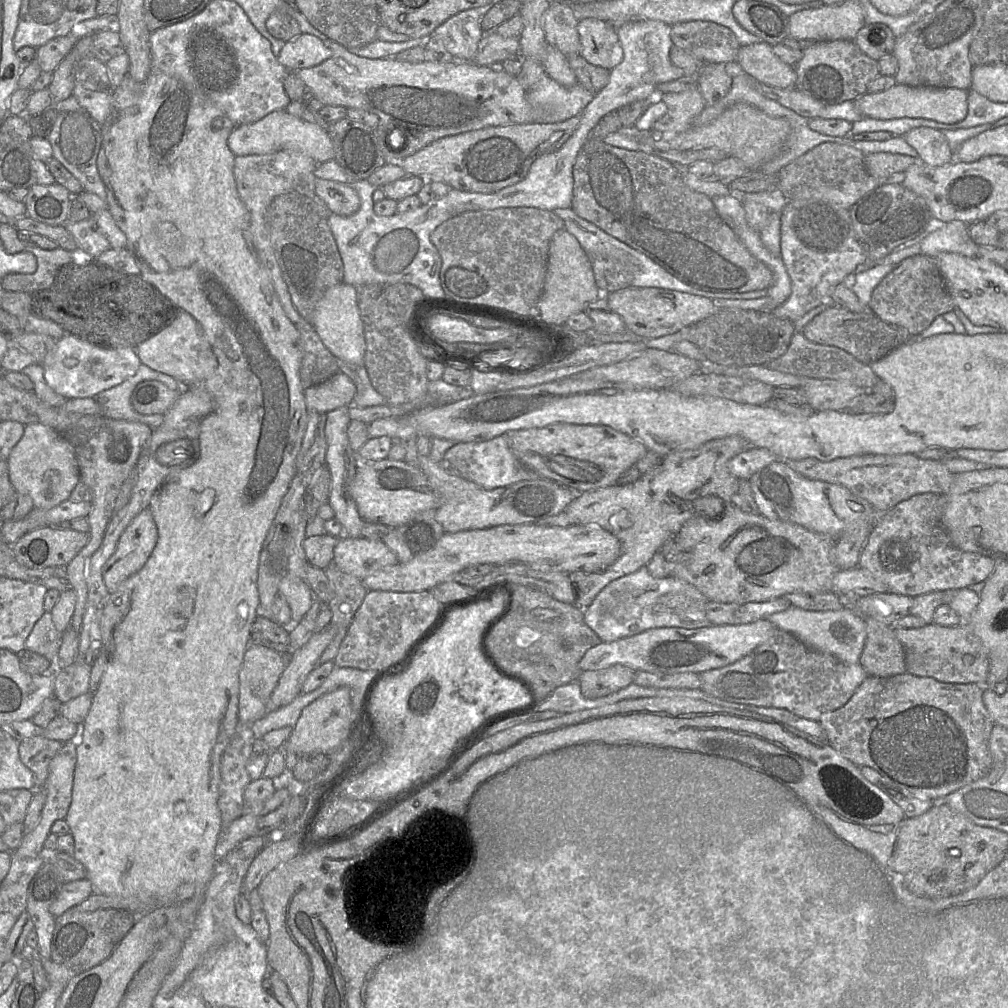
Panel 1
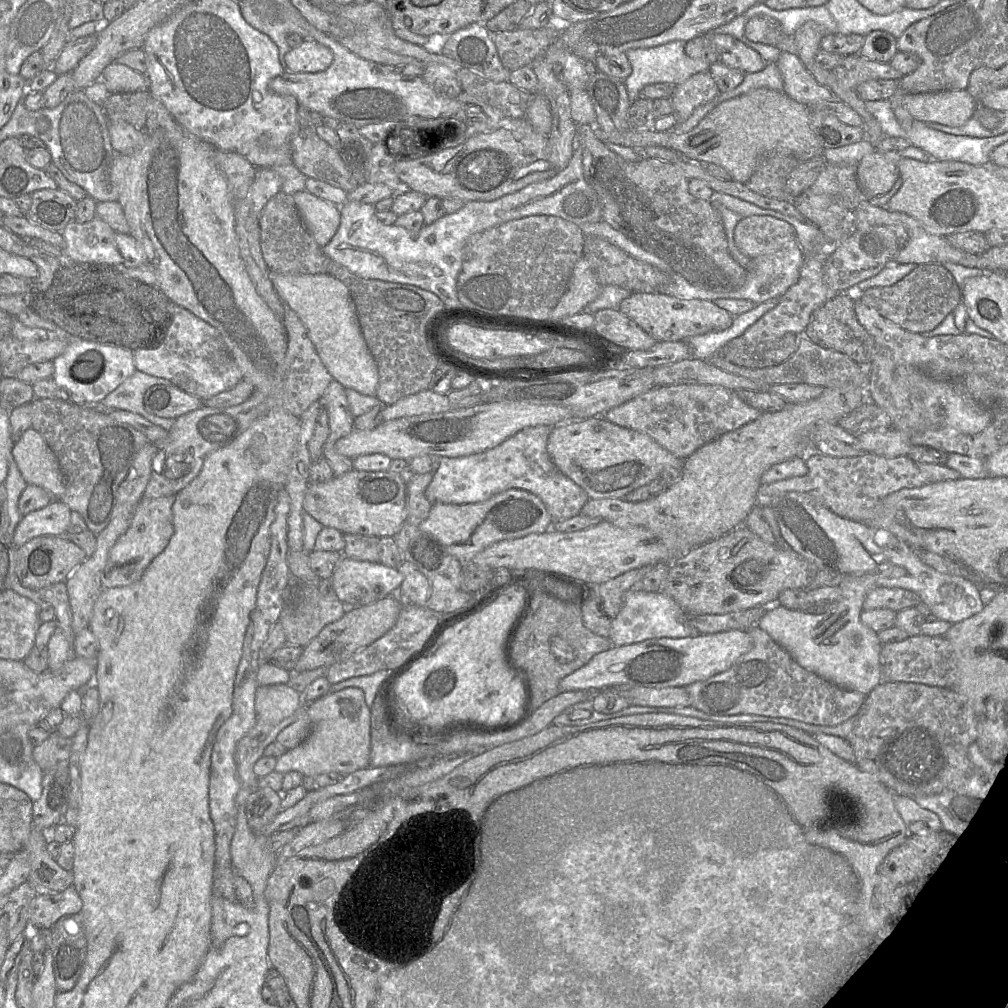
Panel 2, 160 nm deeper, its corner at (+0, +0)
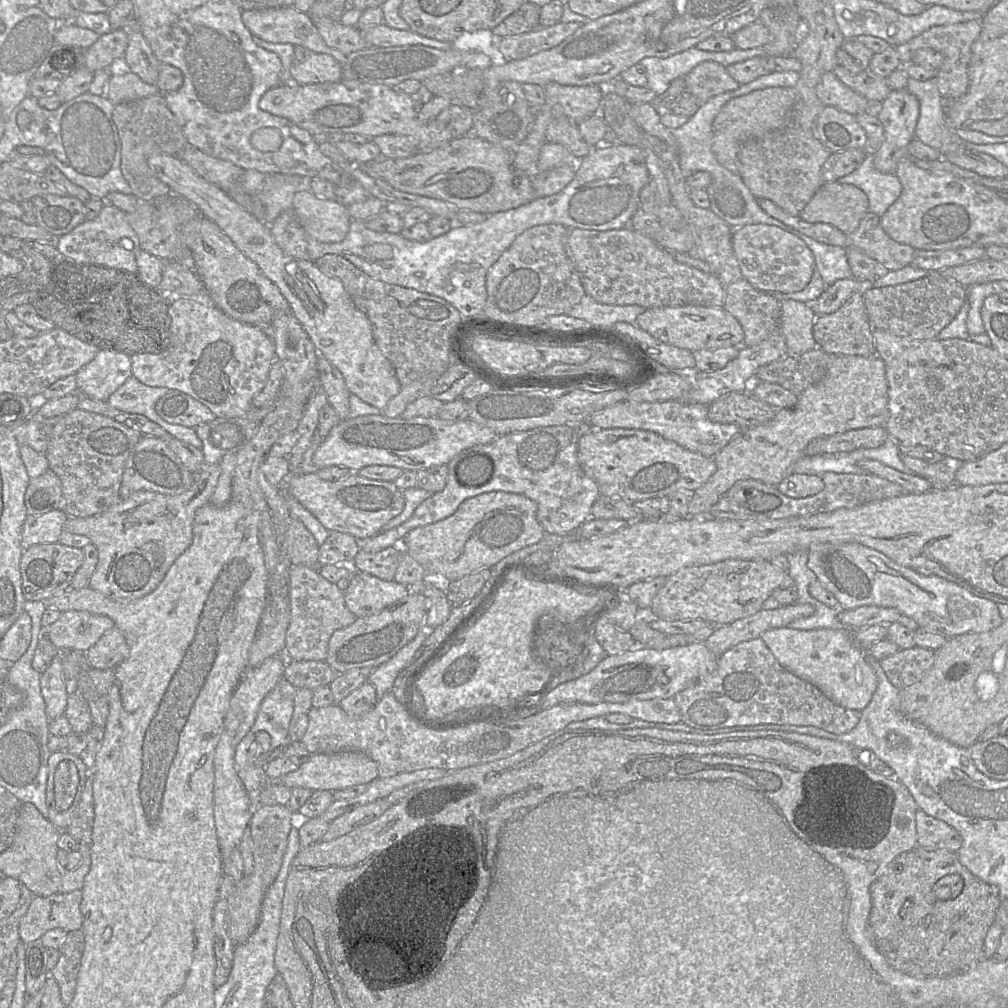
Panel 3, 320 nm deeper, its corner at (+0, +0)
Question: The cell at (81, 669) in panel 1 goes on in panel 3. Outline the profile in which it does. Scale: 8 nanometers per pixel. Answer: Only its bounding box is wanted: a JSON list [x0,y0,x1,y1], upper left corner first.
[45,611,115,652]

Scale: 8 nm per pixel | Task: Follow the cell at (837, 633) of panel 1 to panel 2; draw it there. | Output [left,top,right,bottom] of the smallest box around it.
[757,492,985,696]

